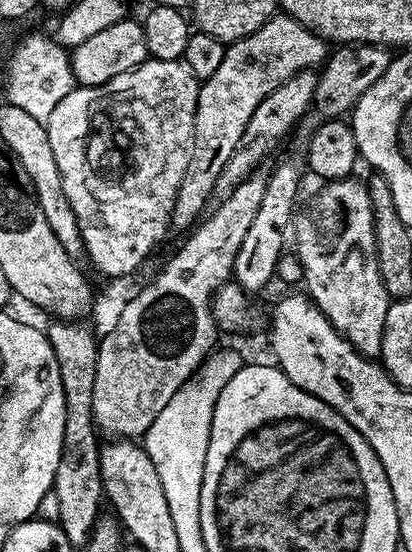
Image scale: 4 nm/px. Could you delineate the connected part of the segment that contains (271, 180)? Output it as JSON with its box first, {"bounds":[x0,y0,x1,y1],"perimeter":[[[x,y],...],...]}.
{"bounds":[232,158,302,292],"perimeter":[[[284,158],[268,174],[262,204],[254,215],[246,236],[242,236],[242,248],[238,248],[238,256],[234,260],[232,269],[234,281],[245,292],[260,290],[268,281],[273,281],[280,255],[286,250],[284,229],[287,226],[289,229],[294,218],[294,211],[297,209],[296,193],[300,190],[300,166],[302,170],[301,159],[299,162],[296,158]]]}

